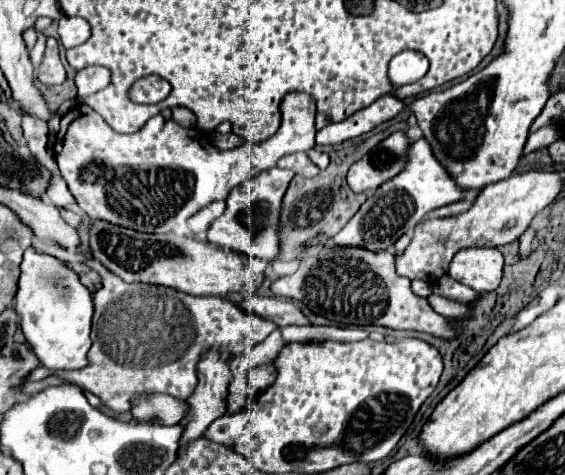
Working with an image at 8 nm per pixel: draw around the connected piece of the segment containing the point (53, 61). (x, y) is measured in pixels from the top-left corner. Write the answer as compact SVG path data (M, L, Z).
M48 38L48 42L46 42L46 52L44 52L44 60L40 64L38 80L42 84L46 84L46 86L62 84L66 80L66 70L64 70L62 62L60 62L60 56L58 56L56 38Z

